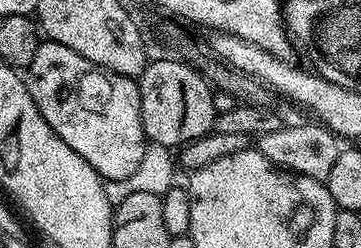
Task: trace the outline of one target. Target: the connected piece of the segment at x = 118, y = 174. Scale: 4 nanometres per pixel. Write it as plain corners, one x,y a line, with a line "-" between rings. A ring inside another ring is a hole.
55,40
39,43
36,58
32,58
25,73
26,88
32,94
32,102
36,102
36,110
44,114
44,122
96,170
103,181
129,178
144,159
147,146
144,126
140,118
140,94
137,83
129,76
121,76
106,68
88,62
88,58
80,58
76,50
68,50
68,46
60,46

